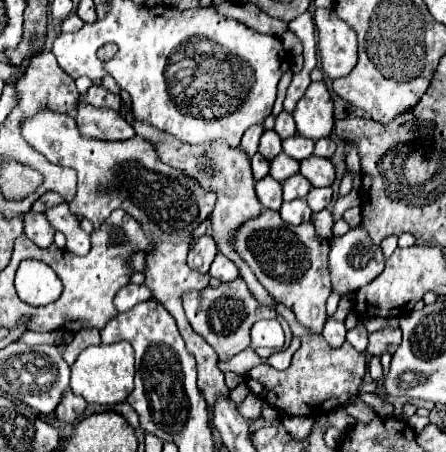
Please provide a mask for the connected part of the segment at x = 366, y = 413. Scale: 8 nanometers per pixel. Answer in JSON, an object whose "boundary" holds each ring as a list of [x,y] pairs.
{"boundary":[[[358,396],[352,398],[348,404],[346,404],[345,409],[348,414],[353,416],[356,423],[368,423],[371,422],[374,416],[377,416],[375,411]]]}

